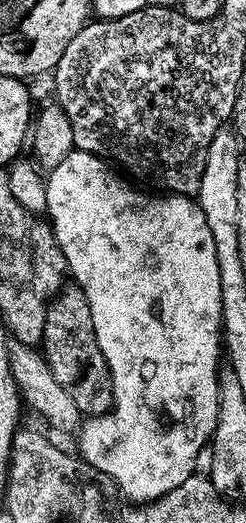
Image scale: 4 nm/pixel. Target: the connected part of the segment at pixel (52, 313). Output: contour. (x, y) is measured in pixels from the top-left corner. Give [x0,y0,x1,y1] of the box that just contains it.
[41,283,115,418]

